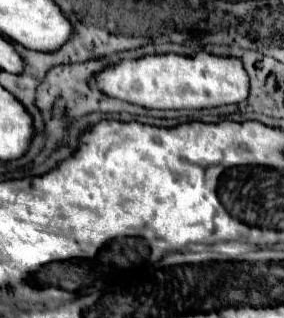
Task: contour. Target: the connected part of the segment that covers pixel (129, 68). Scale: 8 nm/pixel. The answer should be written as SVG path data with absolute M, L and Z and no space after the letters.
M177 54L145 56L139 60L123 60L113 68L97 74L97 86L119 100L127 100L145 108L179 110L179 108L213 108L237 104L247 98L249 78L237 58L219 58L211 54L195 54L191 58Z

